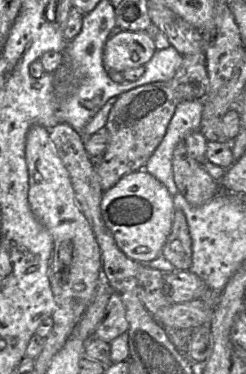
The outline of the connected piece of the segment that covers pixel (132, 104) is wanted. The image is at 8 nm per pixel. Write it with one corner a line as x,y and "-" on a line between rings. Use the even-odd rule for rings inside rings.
205,53
182,56
182,63
171,80
153,82
126,91
118,96
111,108
105,126
109,132
108,146
101,155
91,158
104,192
115,186
125,175
145,170
180,103
207,97
209,78

